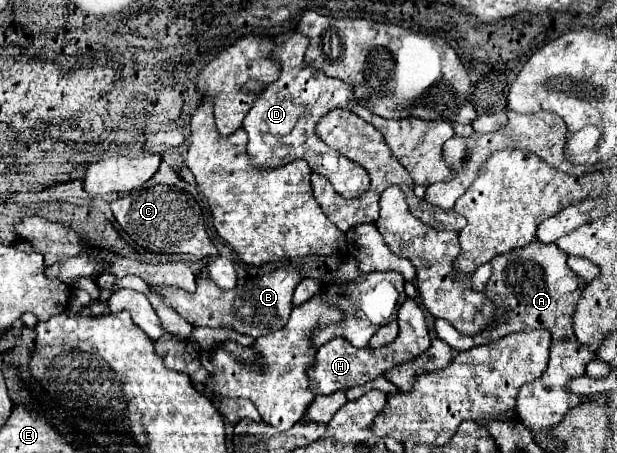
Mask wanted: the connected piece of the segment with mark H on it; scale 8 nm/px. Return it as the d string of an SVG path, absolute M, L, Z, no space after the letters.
M406 299L400 305L398 325L400 325L400 333L398 333L396 341L382 347L382 349L356 349L344 337L336 337L336 339L328 341L326 345L322 345L316 353L316 365L310 369L312 393L314 395L328 395L334 391L346 391L350 387L364 385L364 383L374 381L376 377L384 375L386 371L390 371L406 361L412 361L416 355L420 355L428 349L430 337L428 337L426 317L414 299Z

